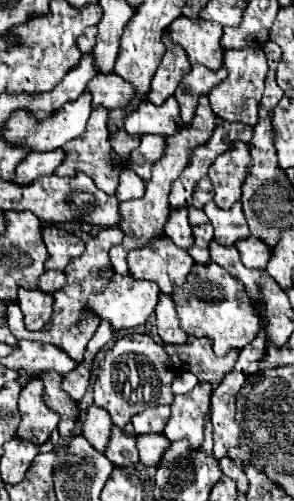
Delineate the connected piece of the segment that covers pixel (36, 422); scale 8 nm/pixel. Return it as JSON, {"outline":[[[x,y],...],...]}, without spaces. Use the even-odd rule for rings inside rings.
{"outline":[[[32,380],[20,392],[20,424],[16,436],[34,444],[42,444],[40,452],[52,452],[52,442],[46,442],[52,430],[58,426],[58,414],[54,414],[42,402],[42,382]]]}

